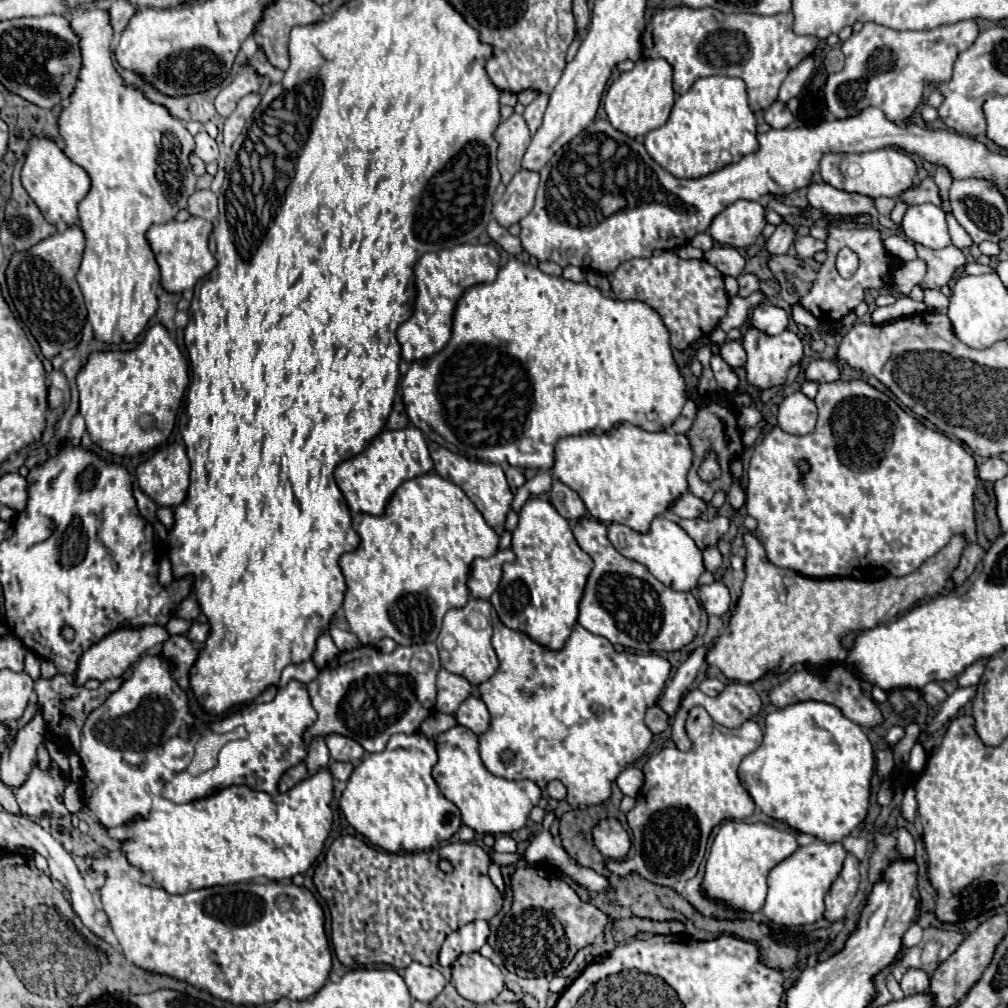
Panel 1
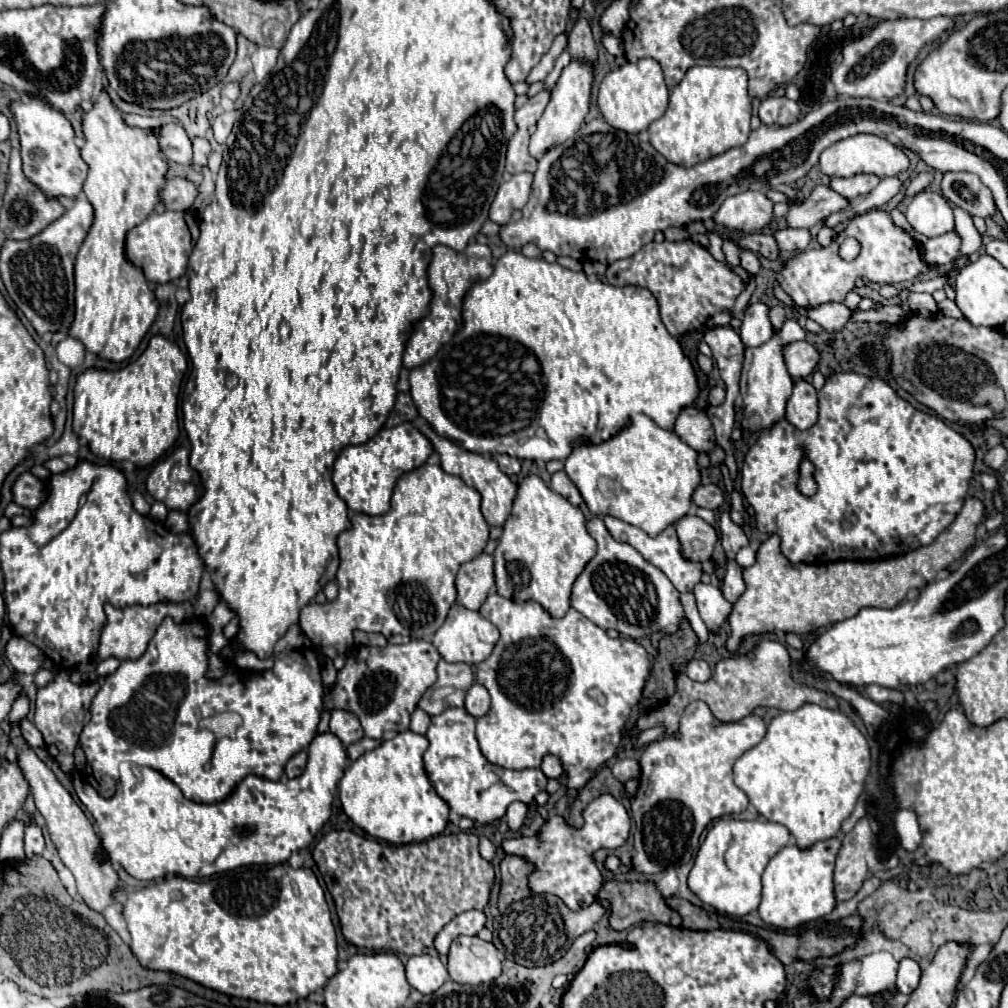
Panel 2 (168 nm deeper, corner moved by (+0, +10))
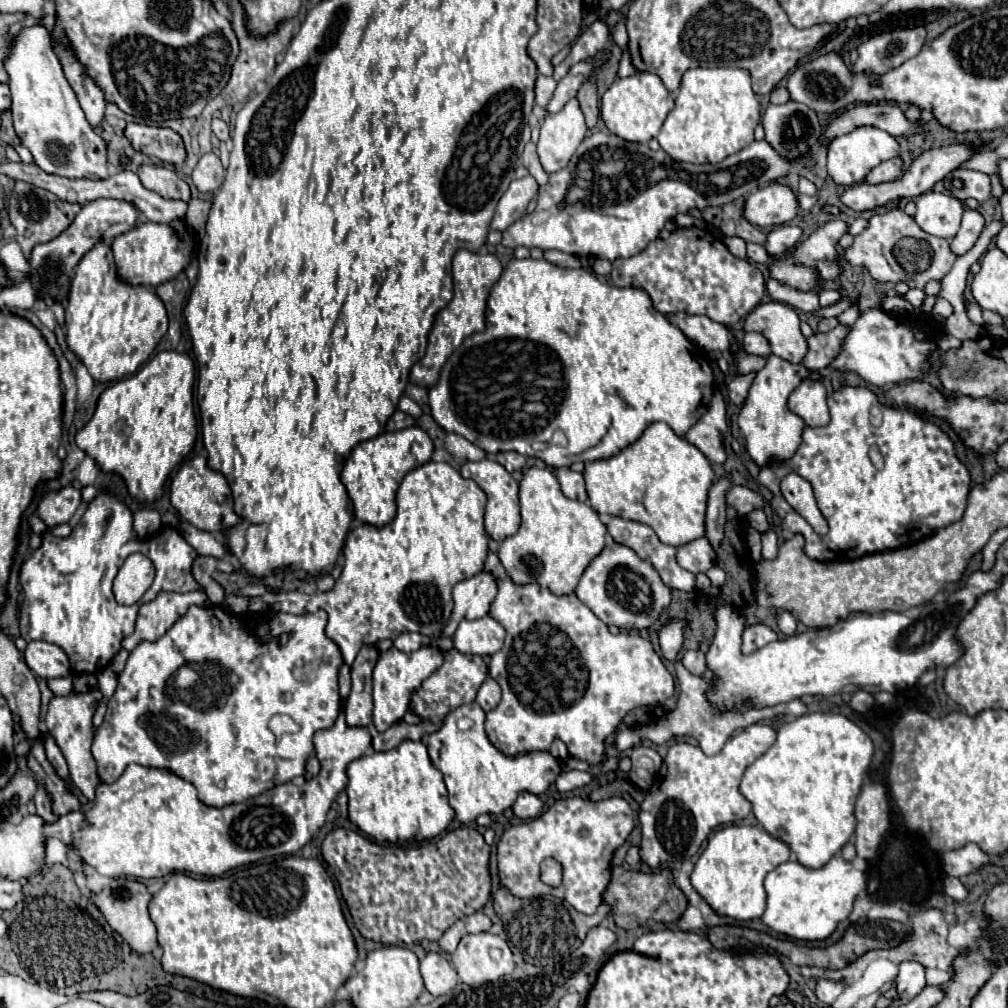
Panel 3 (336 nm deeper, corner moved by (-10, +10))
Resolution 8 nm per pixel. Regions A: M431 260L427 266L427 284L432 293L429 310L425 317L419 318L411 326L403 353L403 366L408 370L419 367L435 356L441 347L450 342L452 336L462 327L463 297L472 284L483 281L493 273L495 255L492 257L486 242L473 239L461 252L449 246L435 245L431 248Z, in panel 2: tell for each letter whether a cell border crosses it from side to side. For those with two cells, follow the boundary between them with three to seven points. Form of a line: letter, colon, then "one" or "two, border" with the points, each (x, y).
A: one

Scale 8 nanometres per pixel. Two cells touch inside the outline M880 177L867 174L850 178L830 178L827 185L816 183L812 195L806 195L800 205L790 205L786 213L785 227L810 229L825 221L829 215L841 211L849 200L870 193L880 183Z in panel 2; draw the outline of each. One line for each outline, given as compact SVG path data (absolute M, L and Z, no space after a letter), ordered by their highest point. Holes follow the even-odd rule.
M858 174L850 178L830 178L827 186L838 193L838 196L852 200L870 193L880 183L880 180L880 177L874 175Z
M819 182L816 185L812 195L808 193L800 205L789 206L785 216L785 227L810 229L848 205L849 200L838 196L838 193L829 189L827 185Z

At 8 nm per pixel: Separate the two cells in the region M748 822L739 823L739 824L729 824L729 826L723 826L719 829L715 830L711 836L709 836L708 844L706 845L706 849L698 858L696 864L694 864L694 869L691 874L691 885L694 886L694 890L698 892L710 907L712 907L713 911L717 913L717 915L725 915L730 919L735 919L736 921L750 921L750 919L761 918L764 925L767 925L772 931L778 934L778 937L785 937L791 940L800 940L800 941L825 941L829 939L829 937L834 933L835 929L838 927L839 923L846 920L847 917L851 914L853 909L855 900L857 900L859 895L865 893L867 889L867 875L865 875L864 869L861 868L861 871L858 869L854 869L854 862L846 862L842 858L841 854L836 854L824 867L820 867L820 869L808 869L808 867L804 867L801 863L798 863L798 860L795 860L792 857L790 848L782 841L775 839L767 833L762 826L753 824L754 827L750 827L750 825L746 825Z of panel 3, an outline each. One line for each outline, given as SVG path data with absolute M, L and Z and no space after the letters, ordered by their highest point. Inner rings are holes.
M747 823L729 824L715 830L707 838L706 849L691 874L694 890L717 915L742 922L762 918L767 905L764 889L767 873L793 858L788 845L772 837L762 826L753 824L754 827L750 827Z
M836 854L824 867L808 869L792 858L770 873L764 881L766 910L762 922L778 937L800 941L825 941L834 933L839 923L851 914L855 900L867 889L864 869L854 869L854 862L846 862Z

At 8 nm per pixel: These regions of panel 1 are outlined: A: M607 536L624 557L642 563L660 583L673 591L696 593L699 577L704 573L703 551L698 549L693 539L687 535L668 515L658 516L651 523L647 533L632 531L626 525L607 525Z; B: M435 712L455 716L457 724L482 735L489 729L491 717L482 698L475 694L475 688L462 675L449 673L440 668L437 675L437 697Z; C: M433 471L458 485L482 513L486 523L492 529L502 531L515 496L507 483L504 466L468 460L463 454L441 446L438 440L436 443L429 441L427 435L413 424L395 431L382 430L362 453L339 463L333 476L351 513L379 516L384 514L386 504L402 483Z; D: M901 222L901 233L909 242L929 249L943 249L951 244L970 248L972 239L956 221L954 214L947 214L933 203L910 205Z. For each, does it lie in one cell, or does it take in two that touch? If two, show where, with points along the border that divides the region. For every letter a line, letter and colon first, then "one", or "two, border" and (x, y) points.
A: one
B: two, border (475, 694), (468, 696), (459, 705), (454, 713), (455, 715)
C: two, border (429, 441), (428, 452), (434, 470)
D: two, border (947, 214), (945, 219), (952, 243)

